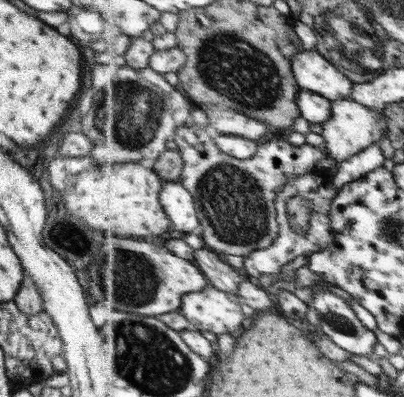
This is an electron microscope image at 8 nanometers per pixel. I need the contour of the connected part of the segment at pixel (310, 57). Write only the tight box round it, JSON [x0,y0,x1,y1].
[293,49,354,102]

